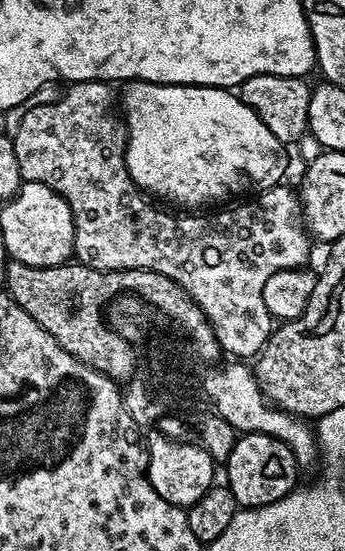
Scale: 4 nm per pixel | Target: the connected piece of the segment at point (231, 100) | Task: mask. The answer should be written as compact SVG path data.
M129 82L122 87L122 90L123 98L121 94L121 114L125 119L125 133L127 136L127 171L129 172L129 176L135 181L135 183L138 184L140 190L146 192L148 195L154 196L156 199L164 198L164 200L167 202L176 202L176 204L179 205L176 207L179 208L195 208L191 206L207 206L210 204L210 202L223 202L226 200L226 198L236 197L235 199L238 199L240 196L251 196L256 192L271 190L273 187L280 185L280 183L286 179L283 178L287 174L287 154L285 151L283 151L286 150L284 143L279 142L277 140L277 136L273 136L273 132L269 132L269 128L265 128L265 124L257 116L257 112L253 112L253 108L249 108L246 104L244 104L244 102L239 99L238 93L232 92L227 88L220 88L218 86L166 86L160 82Z

